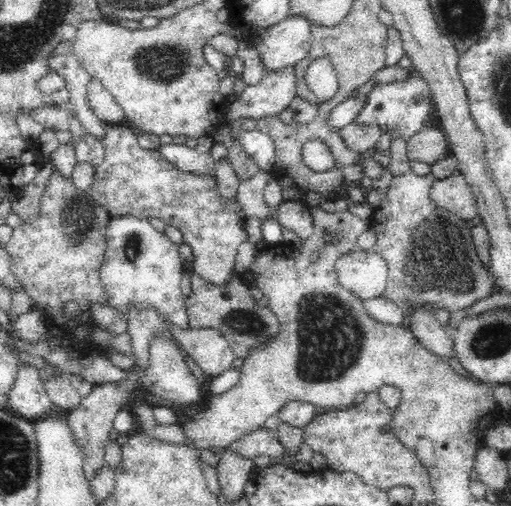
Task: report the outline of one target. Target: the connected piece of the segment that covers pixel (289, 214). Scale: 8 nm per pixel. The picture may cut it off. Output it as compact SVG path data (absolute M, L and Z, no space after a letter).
M296 201L296 203L282 203L278 209L280 223L296 233L302 241L310 241L314 235L314 221L312 221L312 207L306 205L306 201Z

